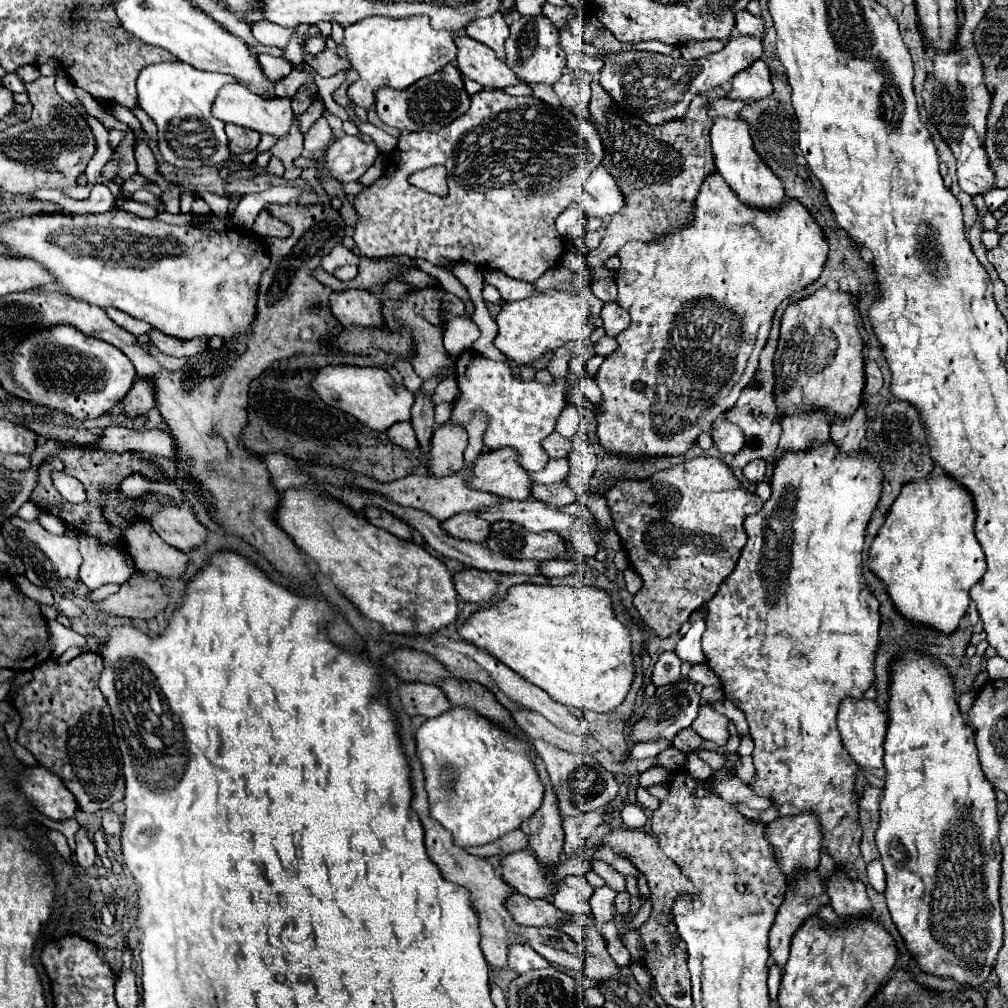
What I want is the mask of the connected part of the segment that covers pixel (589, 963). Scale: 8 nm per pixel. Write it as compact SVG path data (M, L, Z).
M578 921L562 923L560 929L580 941L584 947L584 961L586 961L586 975L598 983L606 983L620 973L620 967L608 953L604 937L594 927L582 927Z

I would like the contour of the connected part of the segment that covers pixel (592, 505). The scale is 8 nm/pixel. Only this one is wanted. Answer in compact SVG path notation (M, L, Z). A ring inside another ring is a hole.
M592 497L586 505L588 505L588 511L600 521L600 525L604 525L604 527L612 527L612 519L610 519L608 505L606 505L604 497Z

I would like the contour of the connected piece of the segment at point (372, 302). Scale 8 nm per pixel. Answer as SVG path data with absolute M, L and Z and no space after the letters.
M348 289L330 295L330 307L336 319L348 329L356 327L384 327L380 301L366 289Z

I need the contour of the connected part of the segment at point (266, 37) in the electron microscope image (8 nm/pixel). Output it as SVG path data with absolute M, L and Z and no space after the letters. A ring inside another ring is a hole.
M268 21L256 23L252 27L252 35L258 43L268 45L268 47L280 47L280 49L286 47L292 33L294 33L294 29L284 29L280 25L274 25L274 23L268 23Z

